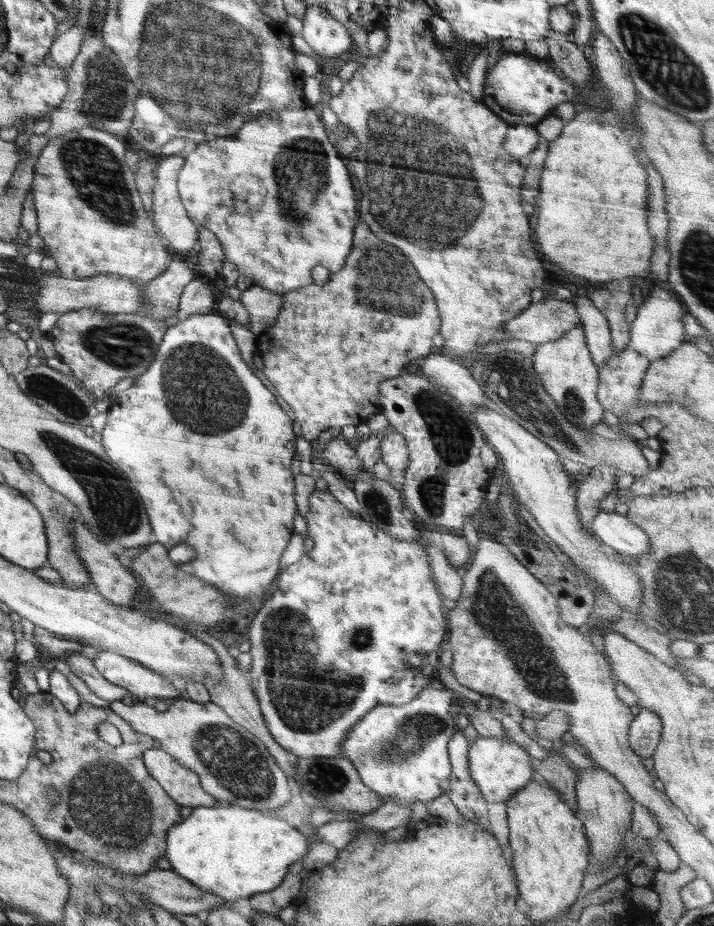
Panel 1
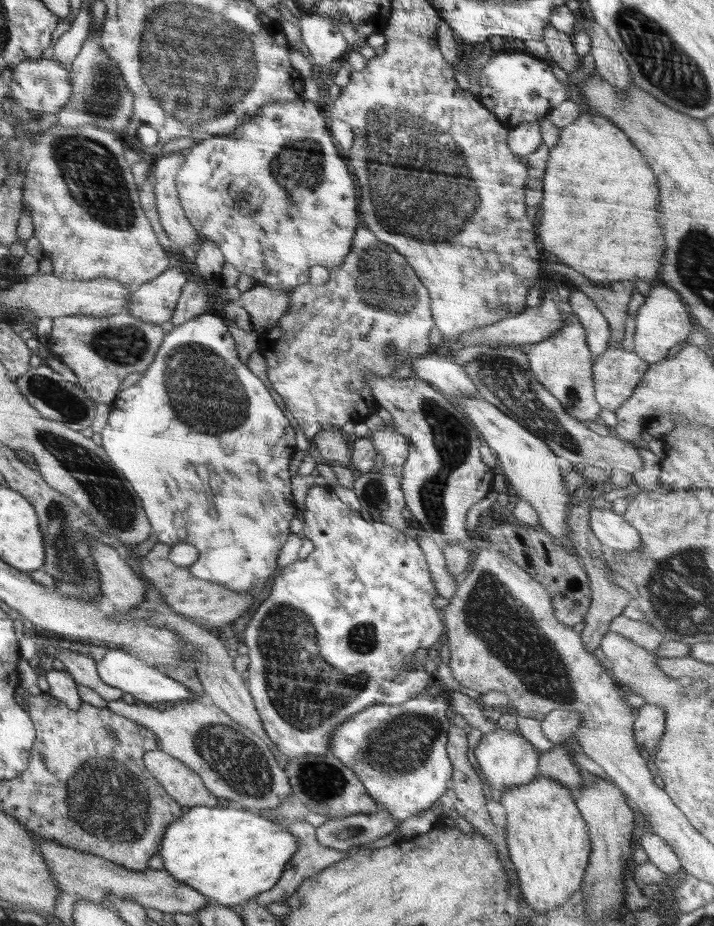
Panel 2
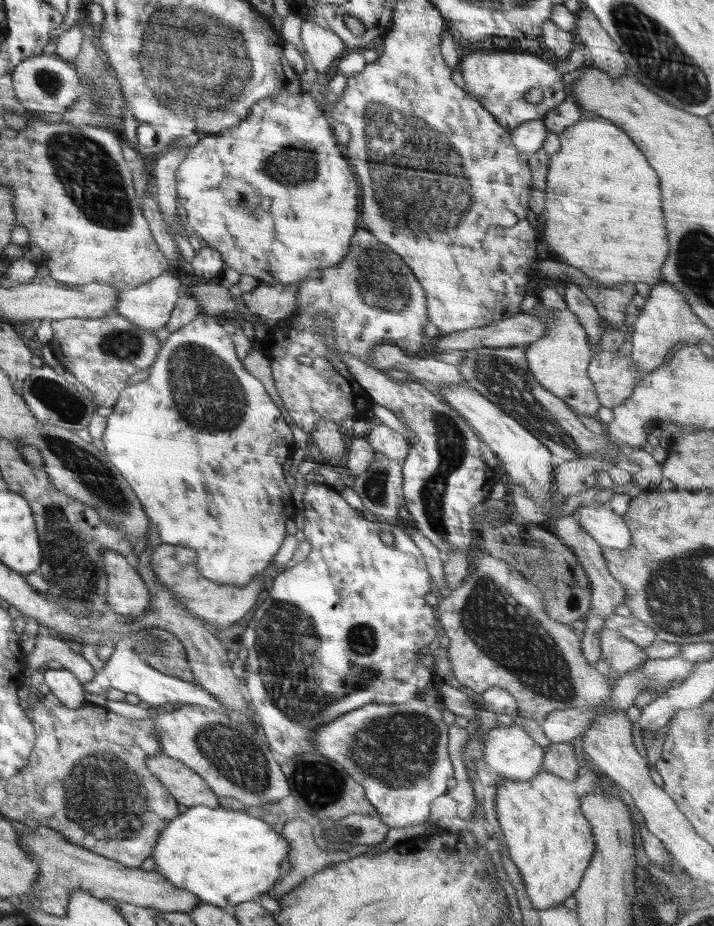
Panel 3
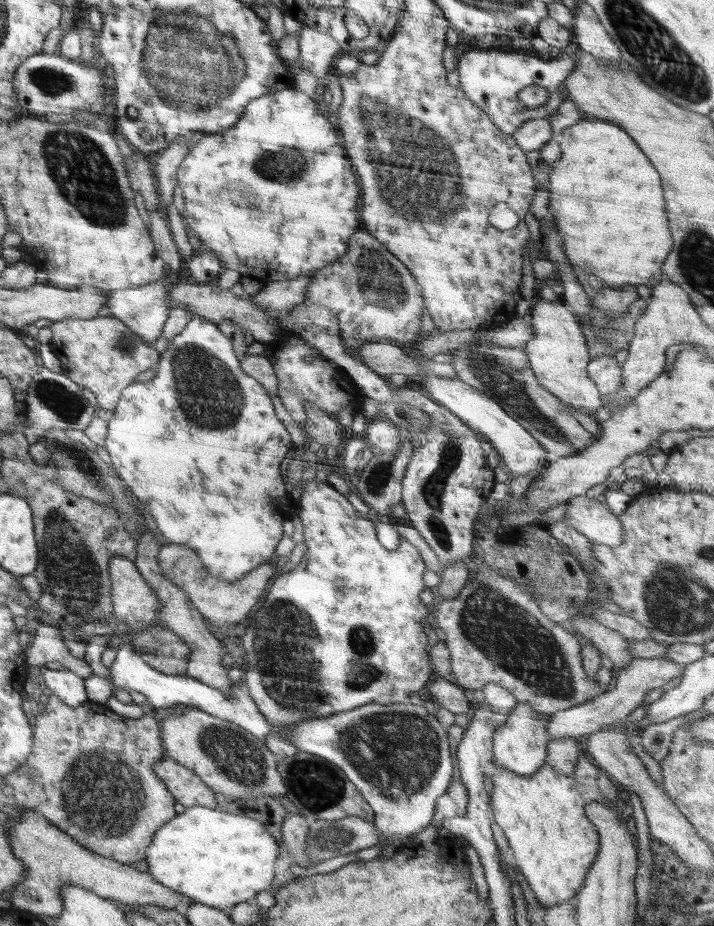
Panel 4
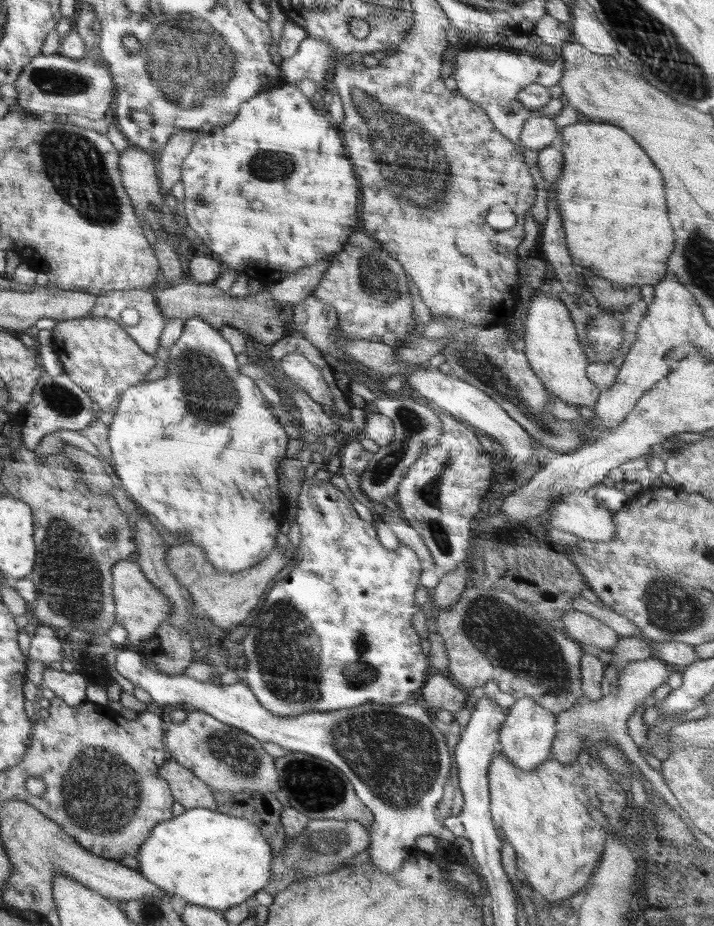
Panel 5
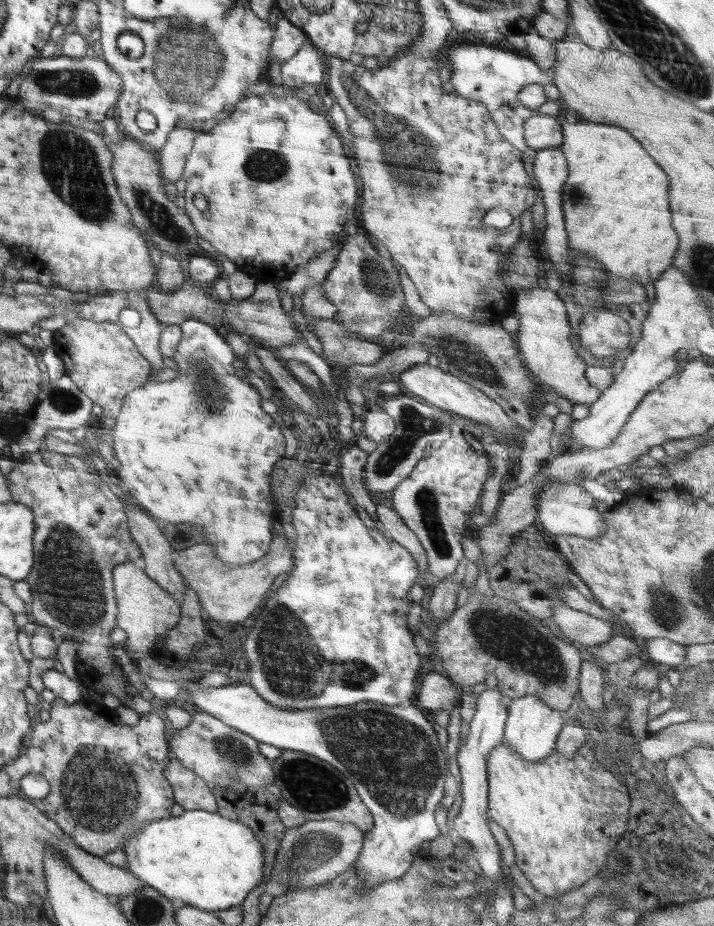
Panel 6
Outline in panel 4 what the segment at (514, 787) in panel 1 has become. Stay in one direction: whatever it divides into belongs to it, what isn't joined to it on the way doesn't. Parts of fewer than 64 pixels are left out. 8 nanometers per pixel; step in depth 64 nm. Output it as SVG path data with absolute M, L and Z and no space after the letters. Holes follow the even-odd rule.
M517 703L507 715L502 726L492 734L493 760L491 765L515 772L522 776L530 776L545 765L548 739L547 724L549 717L539 715L530 703Z

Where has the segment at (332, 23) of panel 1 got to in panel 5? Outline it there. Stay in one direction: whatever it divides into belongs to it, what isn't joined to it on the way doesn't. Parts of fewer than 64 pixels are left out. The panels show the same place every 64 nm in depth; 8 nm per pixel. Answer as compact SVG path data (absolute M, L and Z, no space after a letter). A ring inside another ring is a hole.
M306 33L306 39L300 43L298 52L292 58L281 62L281 76L290 85L296 85L304 78L315 82L322 81L330 60L336 57L330 44L318 41Z

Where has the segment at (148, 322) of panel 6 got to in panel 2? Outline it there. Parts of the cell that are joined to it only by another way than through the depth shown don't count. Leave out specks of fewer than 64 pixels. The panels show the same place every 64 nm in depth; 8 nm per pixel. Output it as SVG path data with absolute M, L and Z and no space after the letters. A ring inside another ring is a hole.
M172 263L156 279L129 294L127 313L152 324L171 320L183 286L189 281L180 263Z

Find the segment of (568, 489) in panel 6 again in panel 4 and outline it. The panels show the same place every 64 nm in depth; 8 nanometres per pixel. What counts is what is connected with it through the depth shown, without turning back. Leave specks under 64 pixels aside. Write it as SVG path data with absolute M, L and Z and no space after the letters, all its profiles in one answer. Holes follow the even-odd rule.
M586 495L574 496L568 500L564 523L592 543L615 547L624 542L624 531L618 515L612 514L605 504L587 498Z

